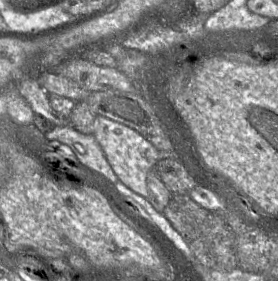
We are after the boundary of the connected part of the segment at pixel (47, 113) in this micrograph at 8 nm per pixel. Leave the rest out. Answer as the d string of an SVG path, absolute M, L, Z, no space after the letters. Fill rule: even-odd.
M25 79L19 84L17 91L29 104L35 115L42 116L54 126L70 125L70 118L65 118L51 107L49 94L38 81Z

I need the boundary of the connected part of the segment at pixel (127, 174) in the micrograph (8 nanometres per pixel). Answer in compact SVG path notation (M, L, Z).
M95 116L94 137L118 179L142 197L147 197L147 176L161 158L159 150L137 131L104 116Z

